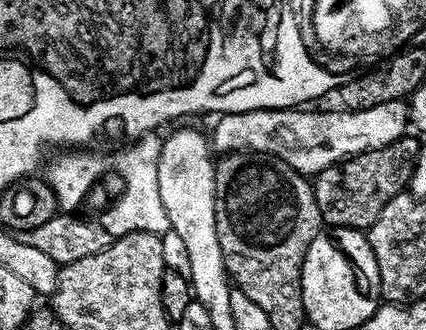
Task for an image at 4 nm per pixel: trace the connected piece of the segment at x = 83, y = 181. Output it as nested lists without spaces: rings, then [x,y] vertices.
[[[155,134],[144,135],[137,139],[139,141],[132,148],[123,148],[116,156],[90,156],[87,152],[71,152],[68,156],[57,157],[48,166],[45,179],[53,186],[59,199],[60,209],[67,214],[74,213],[75,207],[90,194],[91,197],[104,202],[107,206],[99,217],[99,223],[113,238],[135,232],[163,235],[164,232],[170,231],[171,223],[157,190],[157,166],[159,165],[161,140],[156,136]]]

